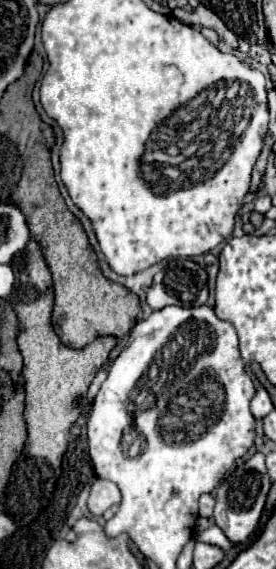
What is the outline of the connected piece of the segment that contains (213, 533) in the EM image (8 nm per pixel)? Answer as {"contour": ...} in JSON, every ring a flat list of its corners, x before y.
{"contour":[[214,524,214,526,210,526,208,530,204,530,204,532,196,532,196,542,208,542,208,544,214,544,214,546,218,546,218,548,222,548,222,550,230,550,230,540,226,538,226,534]]}

